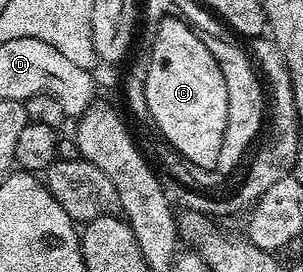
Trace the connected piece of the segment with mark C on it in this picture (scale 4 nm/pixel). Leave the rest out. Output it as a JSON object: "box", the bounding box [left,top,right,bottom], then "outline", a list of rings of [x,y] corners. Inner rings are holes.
{"box":[145,23,226,168],"outline":[[[164,23],[164,27],[160,27],[156,55],[152,55],[152,67],[146,76],[145,95],[155,130],[165,144],[186,161],[194,161],[194,165],[215,168],[218,152],[222,150],[222,133],[226,133],[224,79],[220,79],[220,70],[216,63],[212,63],[212,53],[204,51],[204,45],[196,43],[193,35],[188,35],[188,27],[180,27],[180,23]]]}

